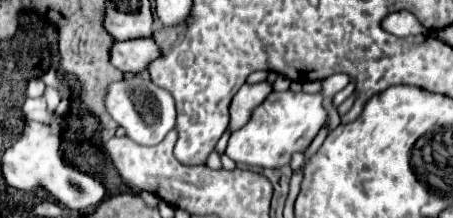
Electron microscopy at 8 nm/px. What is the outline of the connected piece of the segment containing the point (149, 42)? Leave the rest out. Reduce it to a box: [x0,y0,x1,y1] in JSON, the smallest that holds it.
[111,39,161,73]

